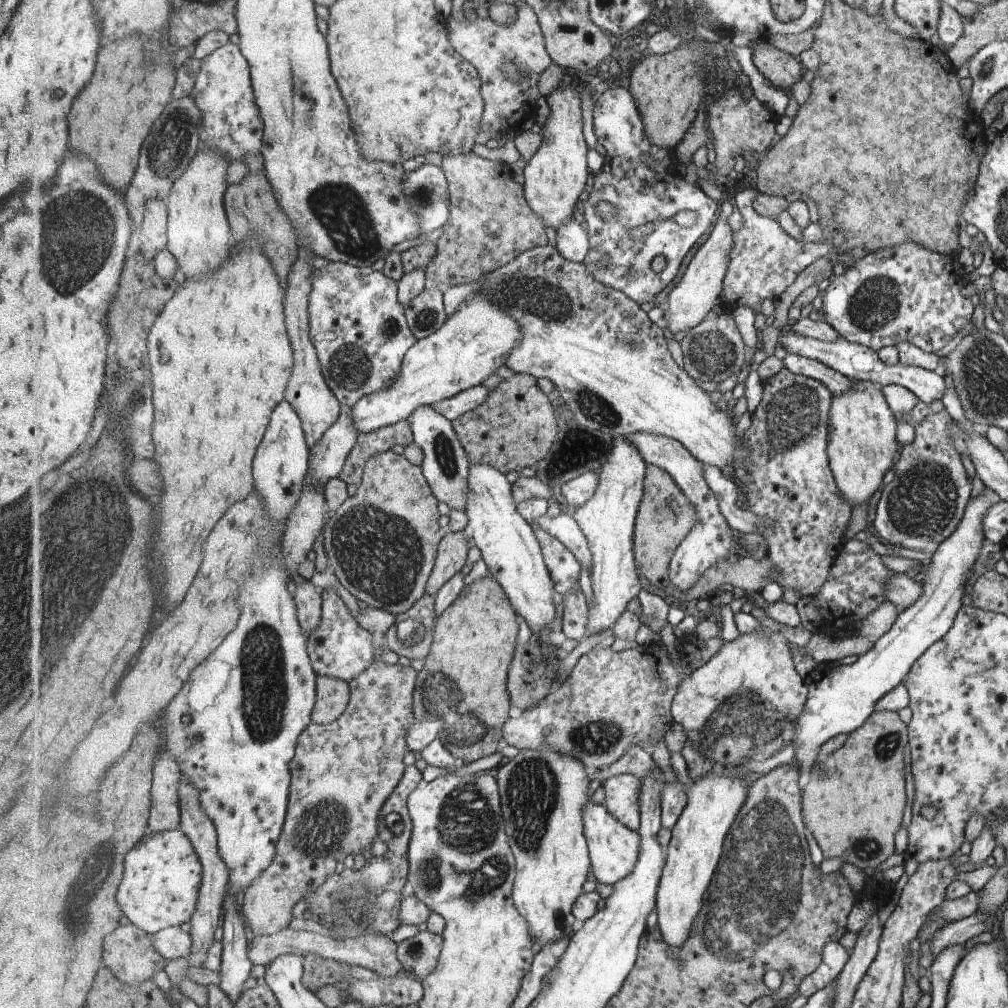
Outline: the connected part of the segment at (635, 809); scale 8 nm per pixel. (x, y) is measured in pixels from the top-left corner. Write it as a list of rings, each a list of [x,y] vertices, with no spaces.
[[[633,773],[620,774],[607,779],[603,784],[607,810],[625,826],[638,831],[641,826],[639,796],[641,779]]]

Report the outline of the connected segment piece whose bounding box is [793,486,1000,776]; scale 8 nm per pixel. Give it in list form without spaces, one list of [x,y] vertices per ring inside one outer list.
[[[984,486],[982,494],[967,502],[961,520],[959,520],[953,532],[943,542],[939,543],[927,564],[921,568],[921,594],[919,594],[919,598],[895,617],[891,628],[874,641],[874,647],[869,652],[858,656],[858,659],[850,665],[840,665],[838,667],[819,666],[811,673],[811,682],[808,686],[810,690],[809,697],[797,722],[797,732],[795,732],[797,740],[795,740],[793,761],[795,766],[799,768],[799,772],[809,773],[809,776],[811,776],[813,764],[822,756],[821,748],[831,738],[835,738],[839,734],[851,734],[855,730],[859,730],[876,711],[875,705],[877,702],[905,680],[906,674],[910,672],[911,665],[951,628],[960,609],[959,606],[961,606],[961,594],[963,594],[963,586],[965,586],[965,572],[969,572],[971,564],[977,560],[977,552],[980,552],[981,542],[985,542],[982,524],[983,514],[999,501],[1000,498],[997,494],[991,488],[985,488]]]

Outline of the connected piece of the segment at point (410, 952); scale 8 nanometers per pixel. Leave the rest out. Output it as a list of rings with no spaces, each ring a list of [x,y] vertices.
[[[427,930],[405,939],[398,945],[398,957],[406,974],[413,974],[421,980],[431,976],[443,954],[444,936]]]

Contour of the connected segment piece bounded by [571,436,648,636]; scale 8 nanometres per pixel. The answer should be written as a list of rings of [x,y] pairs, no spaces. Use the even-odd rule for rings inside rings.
[[[628,437],[613,438],[613,448],[600,472],[600,485],[597,494],[584,504],[571,510],[575,520],[583,529],[593,554],[591,586],[593,599],[590,605],[589,635],[610,633],[615,622],[626,612],[629,602],[638,598],[643,588],[639,582],[633,534],[637,512],[645,494],[645,479],[648,464],[643,454]]]

